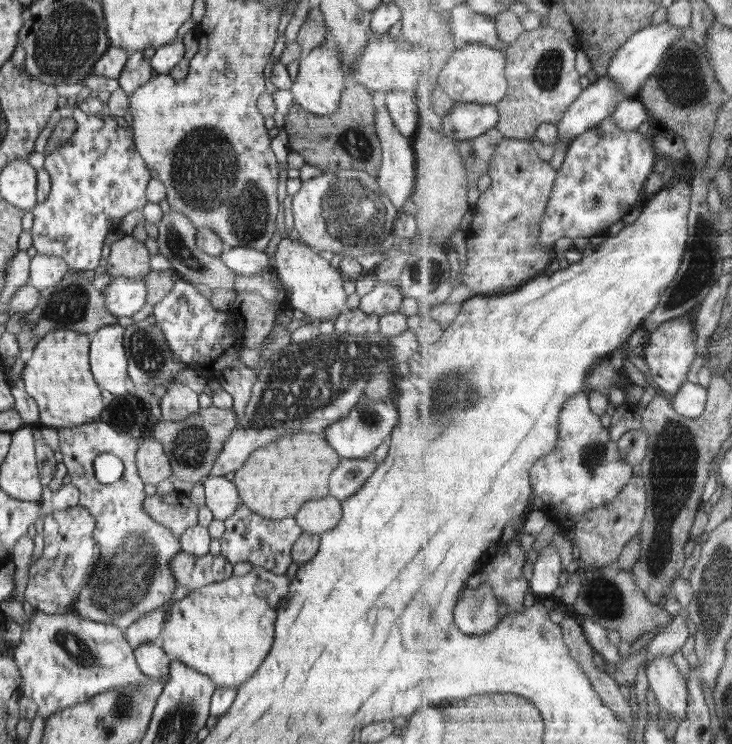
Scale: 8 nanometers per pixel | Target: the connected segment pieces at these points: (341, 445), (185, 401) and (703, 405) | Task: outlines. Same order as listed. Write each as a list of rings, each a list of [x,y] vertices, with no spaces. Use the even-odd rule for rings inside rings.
[[[365,392],[358,397],[357,404],[341,420],[328,425],[322,435],[342,459],[366,459],[372,457],[374,450],[382,444],[390,444],[390,434],[398,425],[399,411],[393,396],[383,400],[371,400]]]
[[[179,384],[164,390],[157,402],[164,421],[186,419],[200,410],[198,394],[189,387]]]
[[[691,380],[680,389],[680,393],[672,396],[672,404],[680,414],[695,420],[707,412],[710,395],[710,387],[706,388],[697,380]]]

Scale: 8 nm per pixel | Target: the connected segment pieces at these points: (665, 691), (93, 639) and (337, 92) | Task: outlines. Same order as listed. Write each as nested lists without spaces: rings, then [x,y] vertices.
[[[672,655],[656,657],[646,672],[662,707],[666,707],[680,723],[686,721],[690,712],[690,681],[682,674]]]
[[[34,608],[28,624],[23,626],[14,658],[22,677],[22,692],[38,705],[37,714],[44,720],[112,687],[151,682],[140,672],[124,631],[114,625],[82,619],[74,612],[45,614]]]
[[[318,46],[299,59],[299,70],[290,91],[294,103],[304,107],[307,111],[322,117],[331,115],[339,107],[344,86],[343,64],[339,53],[331,47]]]

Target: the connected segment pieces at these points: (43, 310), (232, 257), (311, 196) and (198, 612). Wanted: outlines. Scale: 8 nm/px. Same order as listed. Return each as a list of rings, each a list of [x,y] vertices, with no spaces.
[[[72,271],[60,283],[45,287],[40,291],[40,298],[34,308],[22,316],[24,322],[32,330],[33,337],[42,339],[54,330],[73,330],[91,336],[98,329],[106,325],[118,324],[117,316],[106,310],[104,296],[96,290],[88,276]]]
[[[224,246],[217,259],[232,269],[238,275],[253,275],[264,270],[268,270],[270,258],[265,251],[250,247],[230,247]]]
[[[328,176],[301,181],[301,188],[292,198],[292,216],[299,238],[314,250],[344,252],[344,245],[335,235],[328,234],[326,220],[322,218],[322,198],[330,188]]]
[[[254,566],[243,576],[232,575],[222,581],[191,590],[184,598],[177,600],[172,605],[172,610],[167,612],[158,643],[173,660],[184,662],[196,672],[206,675],[217,686],[238,689],[242,682],[256,672],[256,668],[268,655],[274,643],[274,624],[278,609],[282,599],[288,596],[289,590],[290,578],[286,573],[277,575],[262,567]]]

